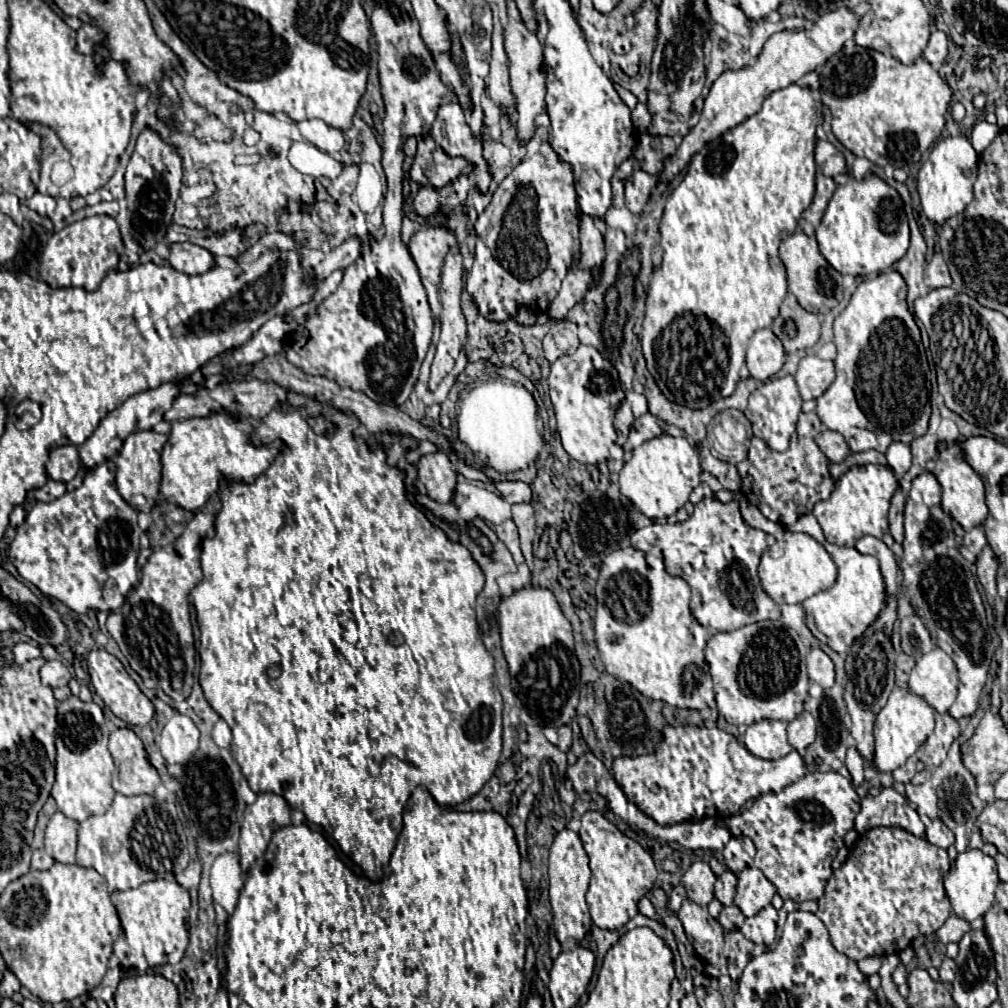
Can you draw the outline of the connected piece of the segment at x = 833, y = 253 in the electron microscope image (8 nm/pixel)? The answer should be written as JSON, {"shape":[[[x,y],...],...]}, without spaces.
{"shape":[[[867,175],[863,181],[849,177],[845,185],[835,189],[815,237],[823,257],[841,275],[881,273],[901,261],[909,247],[909,225],[903,201],[899,193],[877,175]]]}

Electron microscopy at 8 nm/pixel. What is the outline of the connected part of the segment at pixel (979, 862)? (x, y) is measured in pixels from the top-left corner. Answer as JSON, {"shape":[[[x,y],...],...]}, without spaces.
{"shape":[[[973,849],[959,853],[957,859],[953,861],[953,869],[945,875],[945,891],[951,901],[953,913],[969,923],[975,919],[981,919],[985,911],[989,911],[989,907],[993,905],[997,883],[999,883],[997,867],[991,857],[987,857],[981,851],[973,851]]]}

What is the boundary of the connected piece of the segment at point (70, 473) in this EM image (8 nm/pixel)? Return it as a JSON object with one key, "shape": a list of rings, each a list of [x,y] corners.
{"shape":[[[63,445],[63,447],[55,447],[49,453],[49,461],[47,461],[47,473],[51,479],[55,481],[71,481],[77,471],[81,467],[81,459],[77,453],[75,445]]]}

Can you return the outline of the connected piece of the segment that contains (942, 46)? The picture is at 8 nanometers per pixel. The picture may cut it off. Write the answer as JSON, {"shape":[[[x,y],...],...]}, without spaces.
{"shape":[[[933,29],[931,37],[929,37],[929,43],[927,43],[927,49],[923,51],[923,57],[935,69],[939,69],[945,63],[947,53],[949,53],[949,39],[947,39],[947,35],[943,31],[939,31],[939,29]]]}

